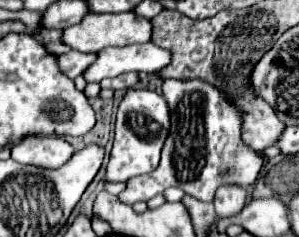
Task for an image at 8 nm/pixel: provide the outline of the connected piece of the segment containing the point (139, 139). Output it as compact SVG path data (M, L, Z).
M131 89L117 109L115 141L107 165L105 179L125 181L135 175L153 171L159 165L159 155L169 133L169 109L163 95L149 89Z

